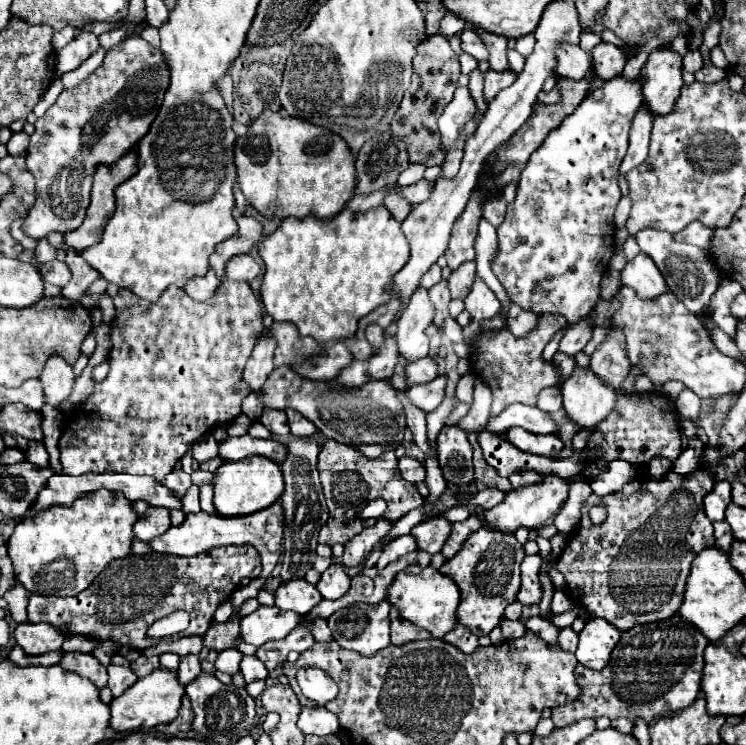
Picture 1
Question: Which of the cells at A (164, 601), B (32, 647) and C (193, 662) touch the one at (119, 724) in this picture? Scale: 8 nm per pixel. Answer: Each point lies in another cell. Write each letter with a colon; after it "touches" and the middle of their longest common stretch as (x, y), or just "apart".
A: apart
B: apart
C: touches (179, 681)

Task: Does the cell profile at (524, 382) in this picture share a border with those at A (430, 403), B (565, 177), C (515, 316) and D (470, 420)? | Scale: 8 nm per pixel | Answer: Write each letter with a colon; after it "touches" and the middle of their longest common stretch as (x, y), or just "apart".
A: apart
B: touches (555, 314)
C: touches (523, 335)
D: touches (490, 391)

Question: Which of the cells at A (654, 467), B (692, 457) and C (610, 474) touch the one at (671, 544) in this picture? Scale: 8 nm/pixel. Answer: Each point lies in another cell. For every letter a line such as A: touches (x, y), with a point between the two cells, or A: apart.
A: touches (657, 479)
B: touches (686, 473)
C: touches (615, 490)

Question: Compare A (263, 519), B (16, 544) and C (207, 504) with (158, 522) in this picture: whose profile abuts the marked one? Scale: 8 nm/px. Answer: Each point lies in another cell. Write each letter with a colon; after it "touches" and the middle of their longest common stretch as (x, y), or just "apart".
A: touches (160, 534)
B: touches (133, 525)
C: apart

